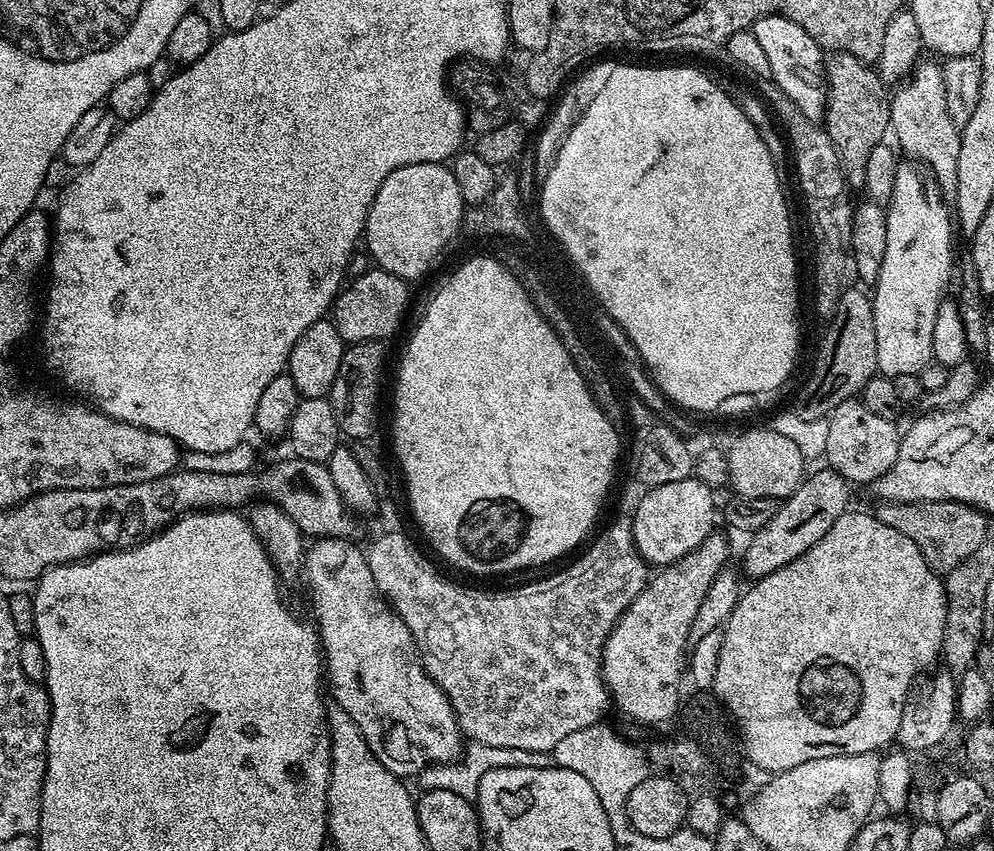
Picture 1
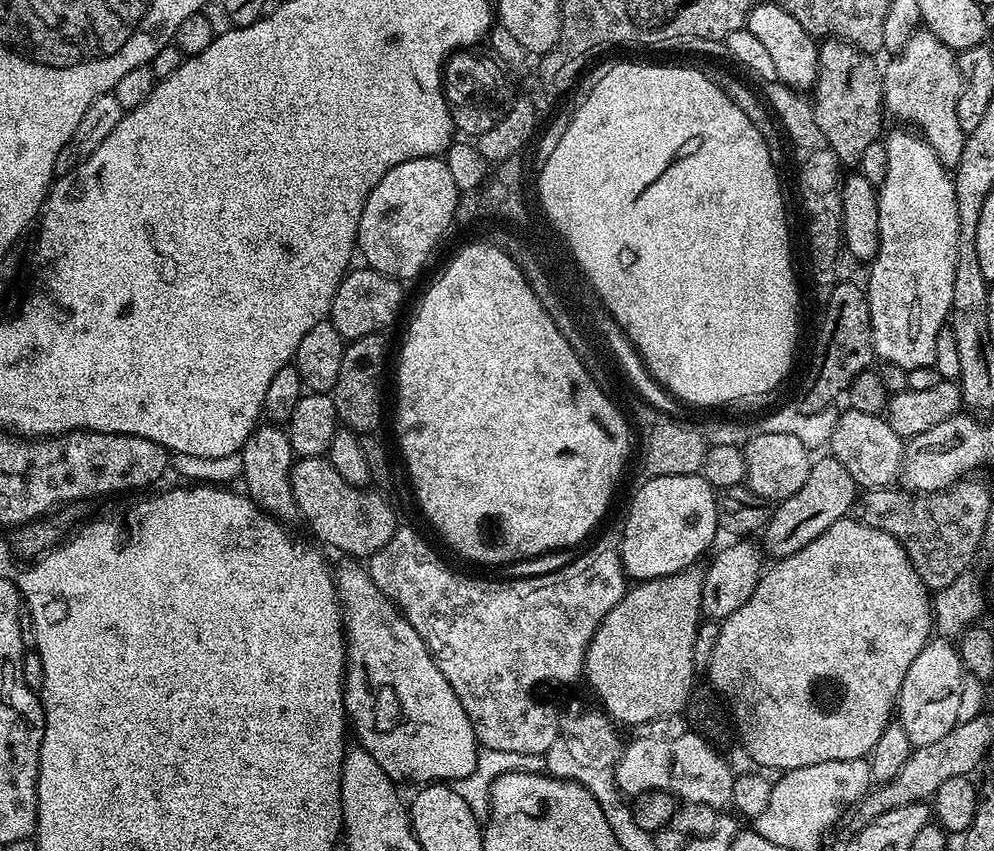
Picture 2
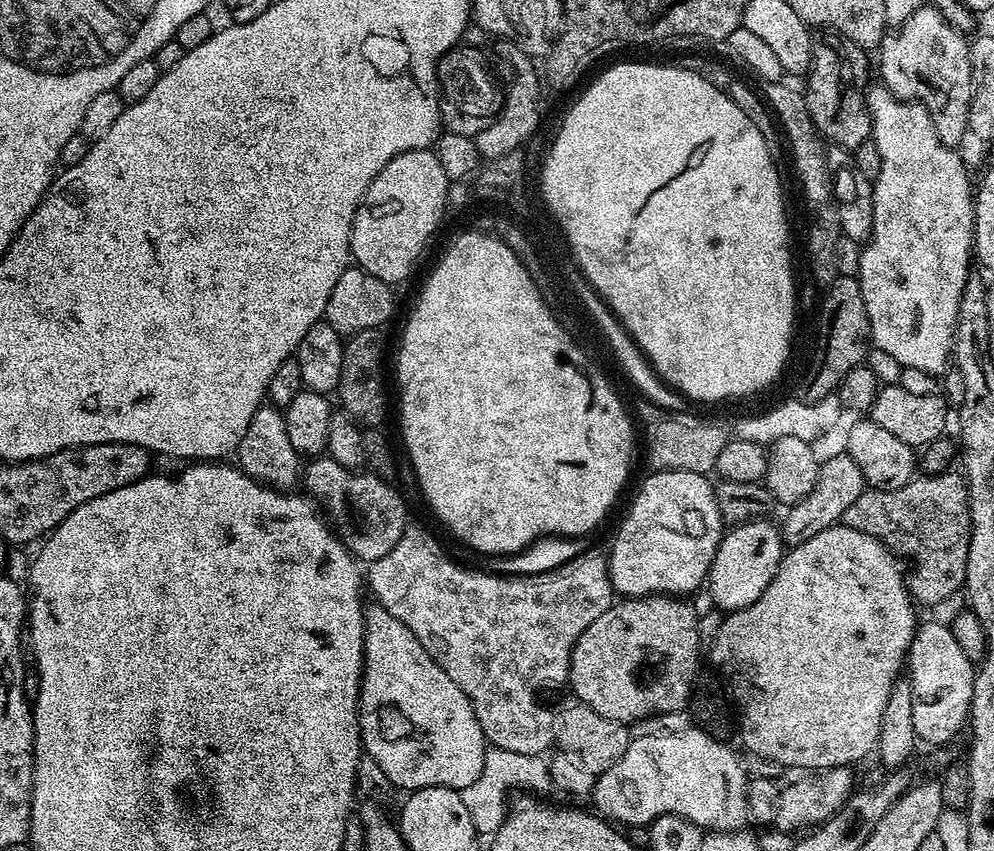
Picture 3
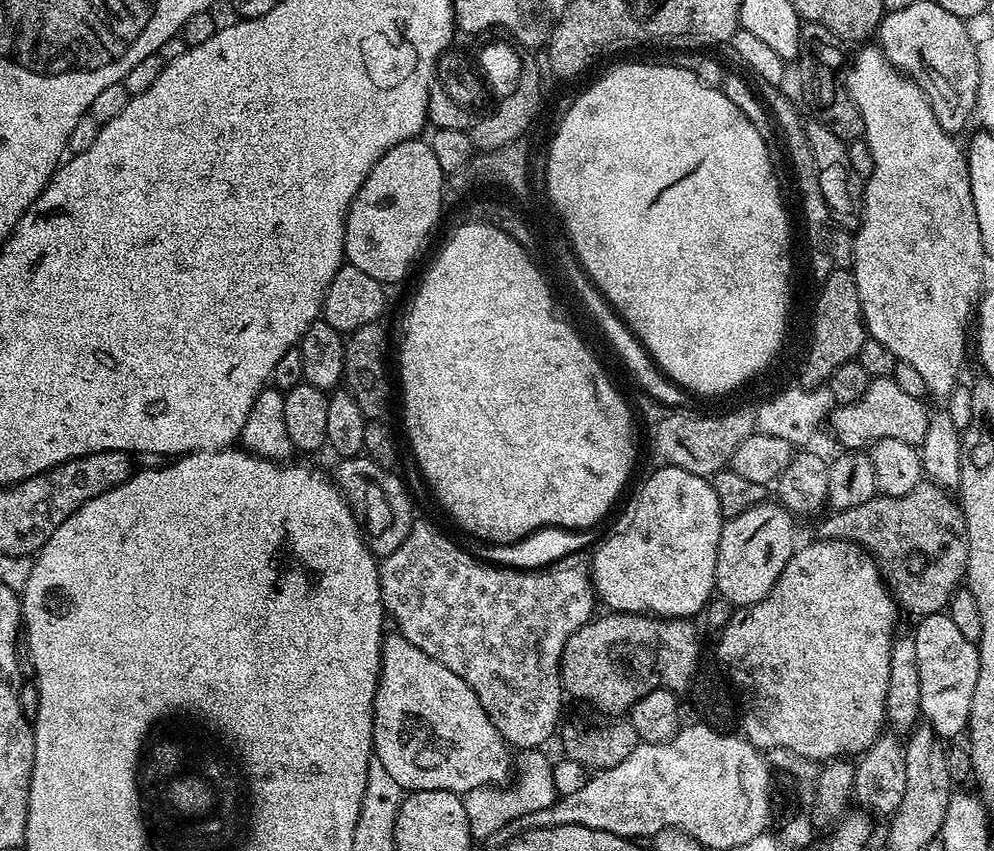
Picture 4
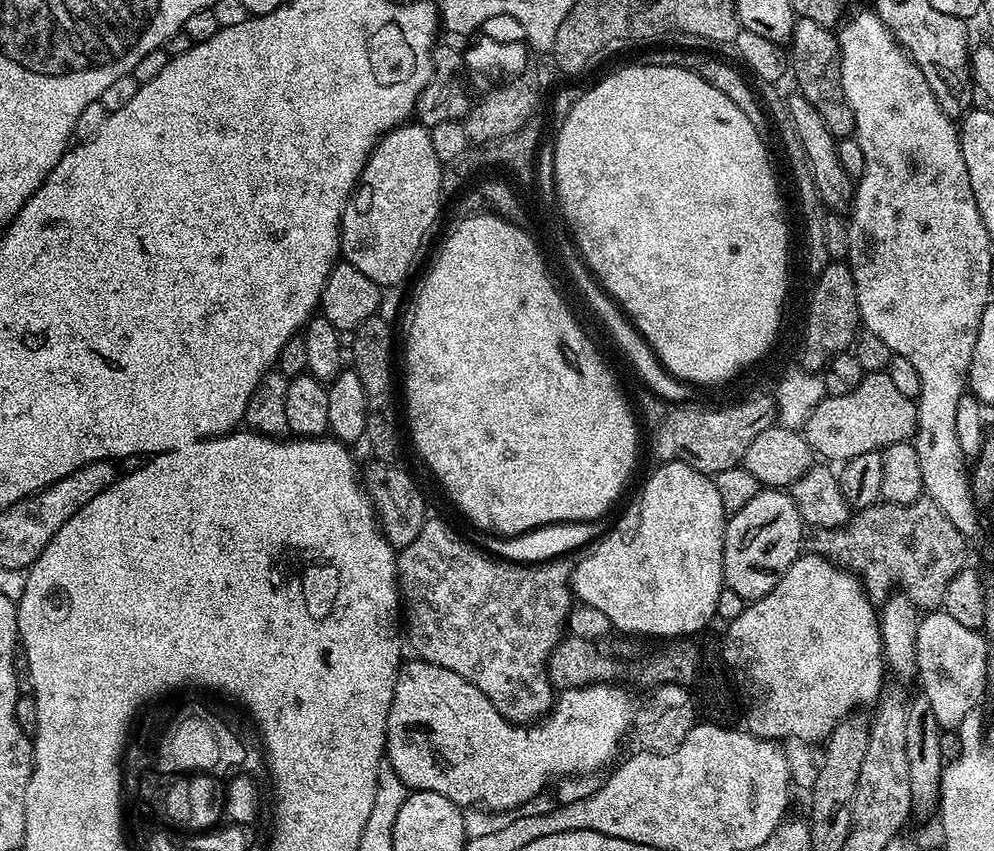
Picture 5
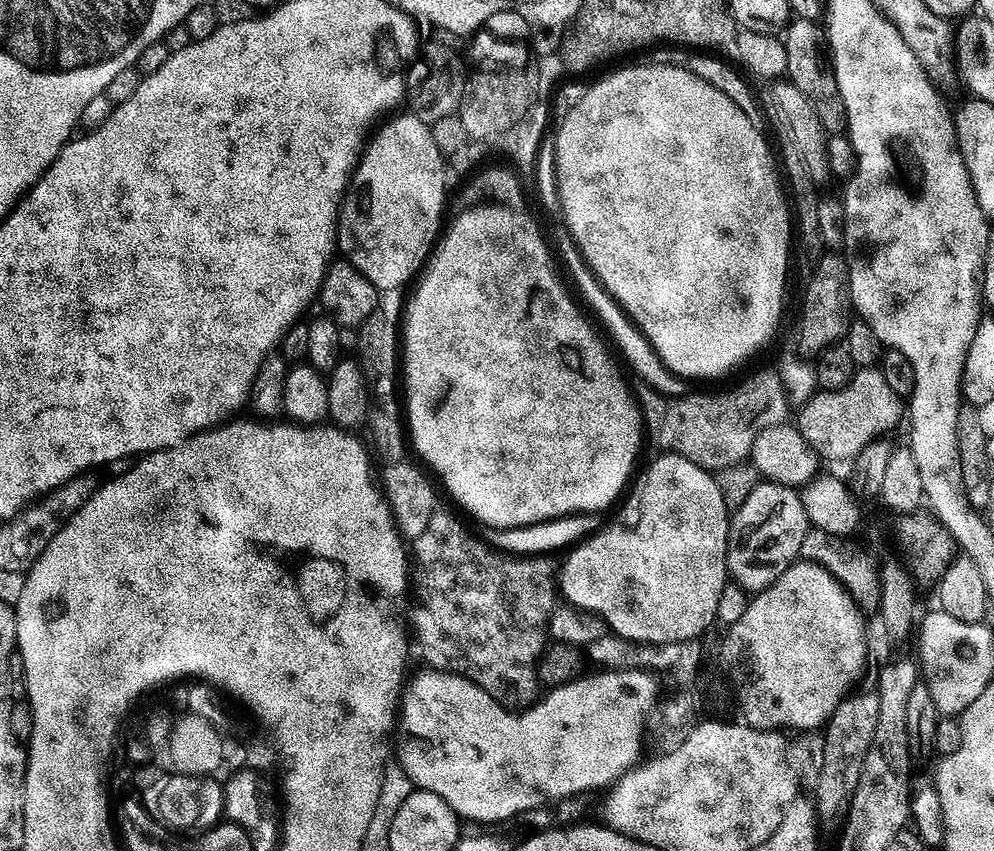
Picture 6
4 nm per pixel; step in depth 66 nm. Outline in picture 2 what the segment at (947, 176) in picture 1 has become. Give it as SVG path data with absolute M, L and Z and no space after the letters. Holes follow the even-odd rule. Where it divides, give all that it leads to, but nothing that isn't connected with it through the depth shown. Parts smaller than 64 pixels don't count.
M918 30L908 42L900 45L893 56L896 57L888 65L885 63L882 68L884 73L884 107L887 115L889 117L897 116L898 119L905 120L908 123L905 125L911 126L919 135L924 137L924 141L934 149L943 164L955 166L962 158L966 139L965 130L958 120L958 98L960 91L964 89L964 77L962 64L957 53L935 32Z

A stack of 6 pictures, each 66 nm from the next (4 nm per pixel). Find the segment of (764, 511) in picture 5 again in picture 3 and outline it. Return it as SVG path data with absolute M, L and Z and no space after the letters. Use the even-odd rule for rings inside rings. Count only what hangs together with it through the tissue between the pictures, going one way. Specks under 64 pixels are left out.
M762 519L735 525L721 537L706 581L706 589L719 611L730 613L745 609L761 597L773 580L784 553L784 543L779 527L769 522Z

